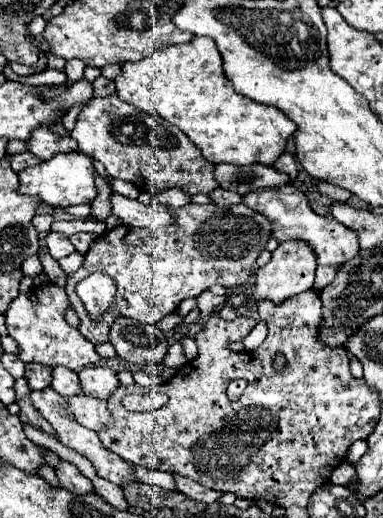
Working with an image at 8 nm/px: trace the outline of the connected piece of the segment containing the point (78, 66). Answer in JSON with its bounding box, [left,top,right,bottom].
[64,60,86,80]

